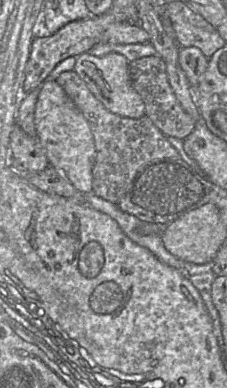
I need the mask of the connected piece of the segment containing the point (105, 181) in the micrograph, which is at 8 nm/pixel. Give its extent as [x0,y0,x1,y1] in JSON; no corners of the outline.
[55,71,181,204]

